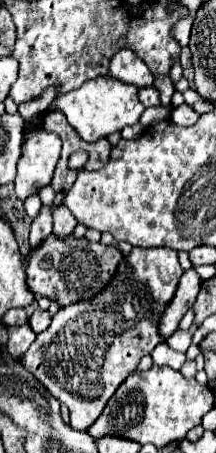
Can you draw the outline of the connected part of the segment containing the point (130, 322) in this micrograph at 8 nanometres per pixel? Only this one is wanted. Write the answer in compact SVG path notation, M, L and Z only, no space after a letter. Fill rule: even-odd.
M134 247L130 255L124 255L118 263L112 281L98 295L60 307L52 317L50 337L36 337L38 343L46 345L36 345L20 359L26 369L38 375L38 381L50 391L50 395L68 407L70 425L74 429L86 431L86 427L98 419L102 407L126 375L138 367L142 355L152 353L152 349L164 341L158 321L166 305L172 301L180 277L182 267L174 249ZM60 345L74 345L74 365L72 361L68 365L68 359L62 359ZM42 351L48 351L48 357L44 357Z

